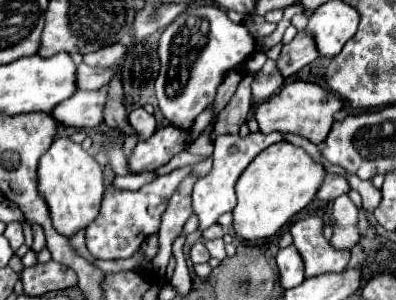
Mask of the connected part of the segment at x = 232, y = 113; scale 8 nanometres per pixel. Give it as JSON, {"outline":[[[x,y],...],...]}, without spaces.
{"outline":[[[247,73],[241,79],[231,101],[223,107],[223,111],[219,111],[217,121],[213,125],[213,131],[211,131],[211,141],[223,133],[225,135],[239,133],[239,127],[247,119],[247,113],[251,109],[251,81],[253,81],[253,73]]]}

